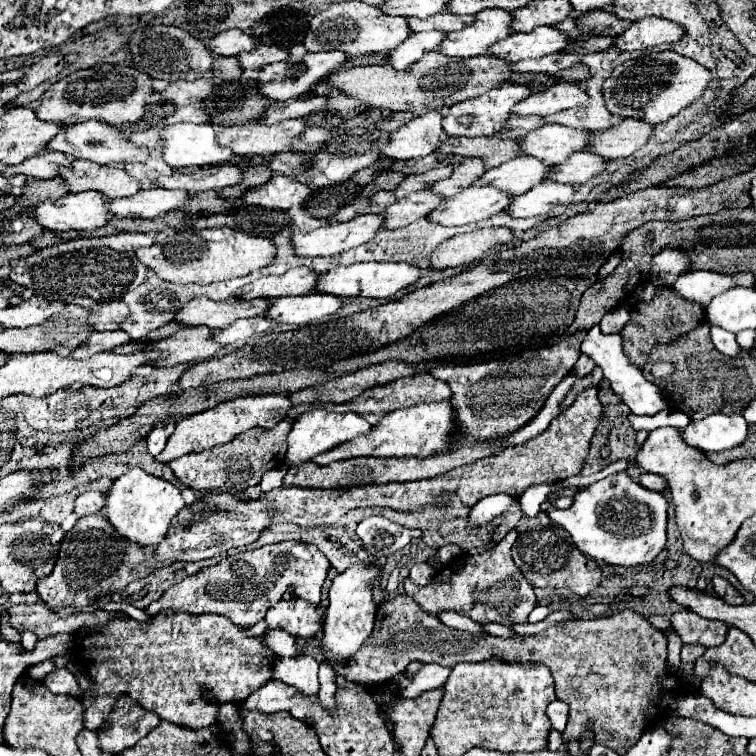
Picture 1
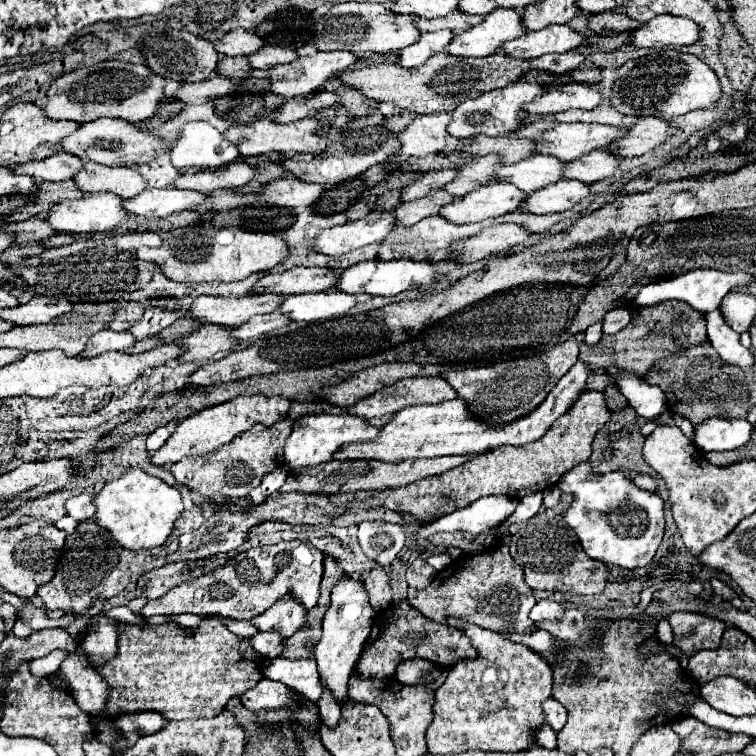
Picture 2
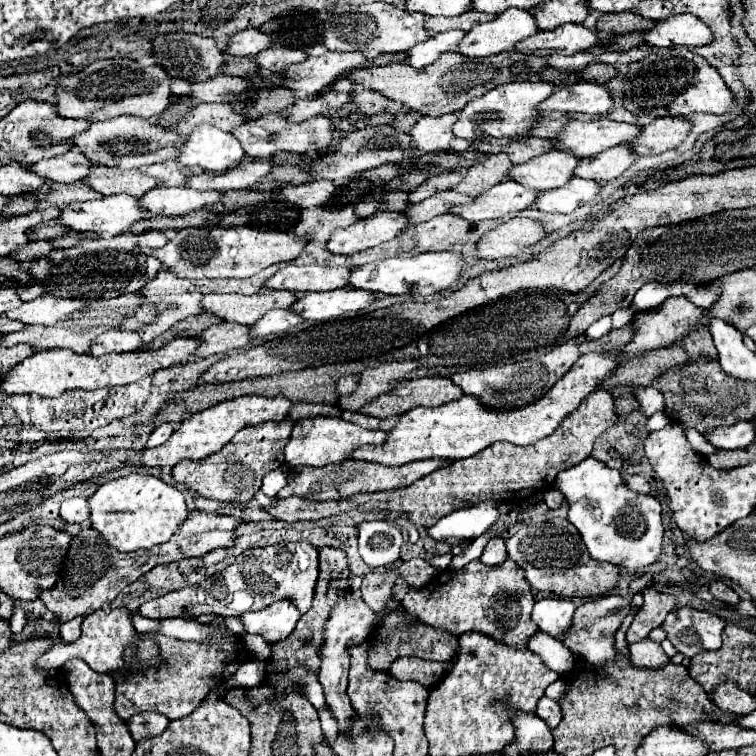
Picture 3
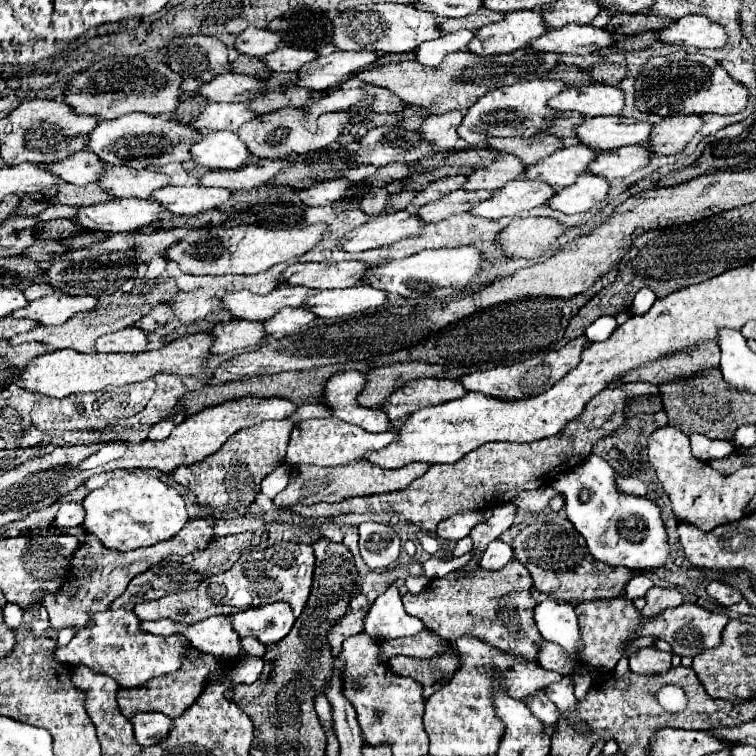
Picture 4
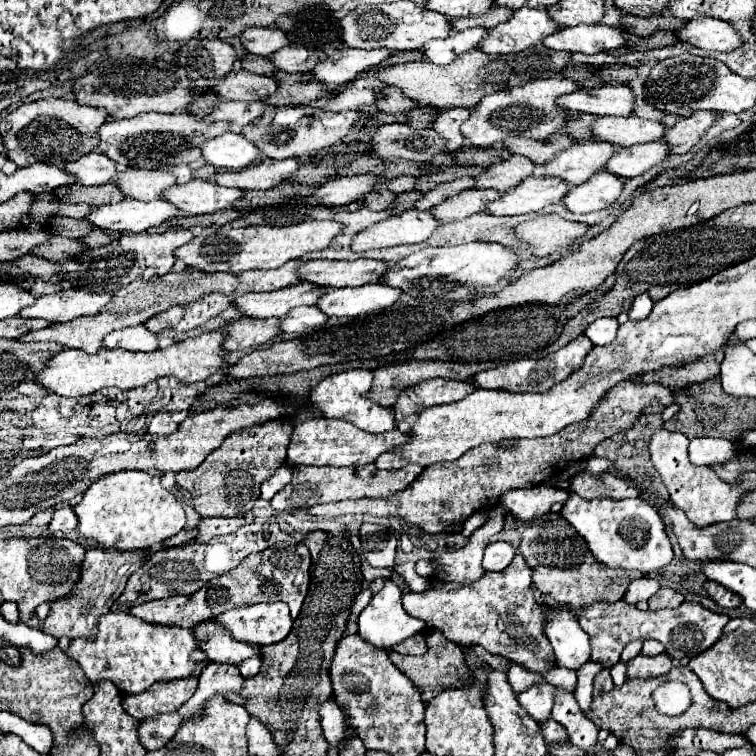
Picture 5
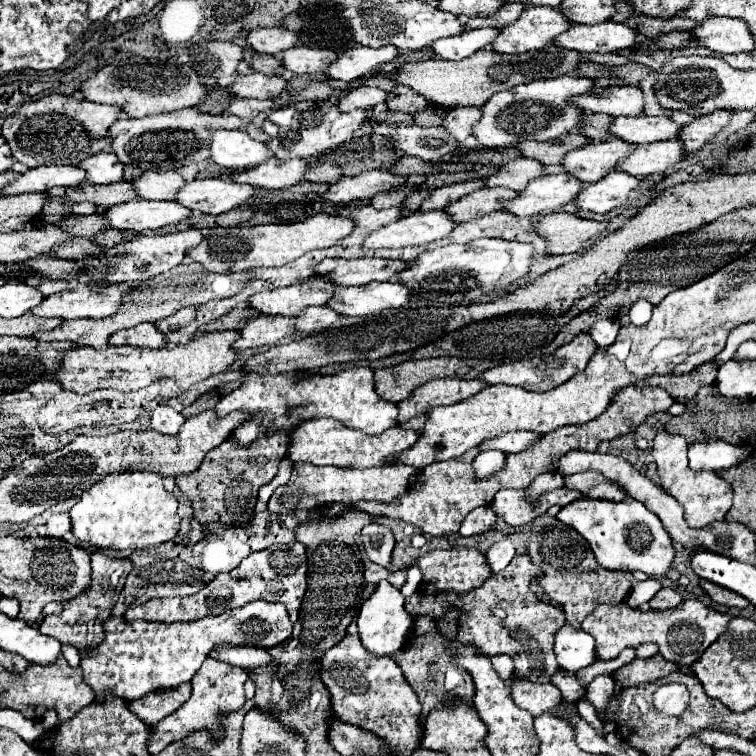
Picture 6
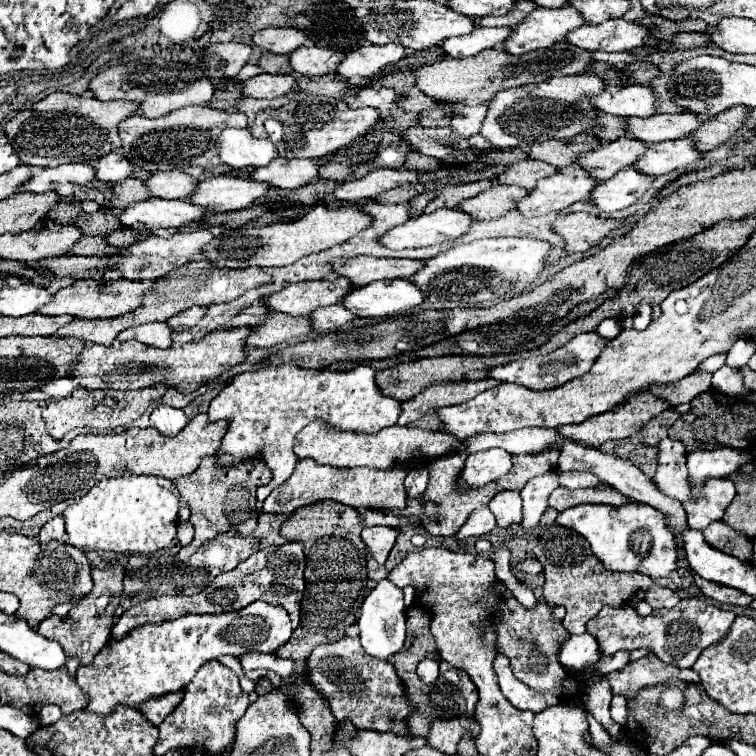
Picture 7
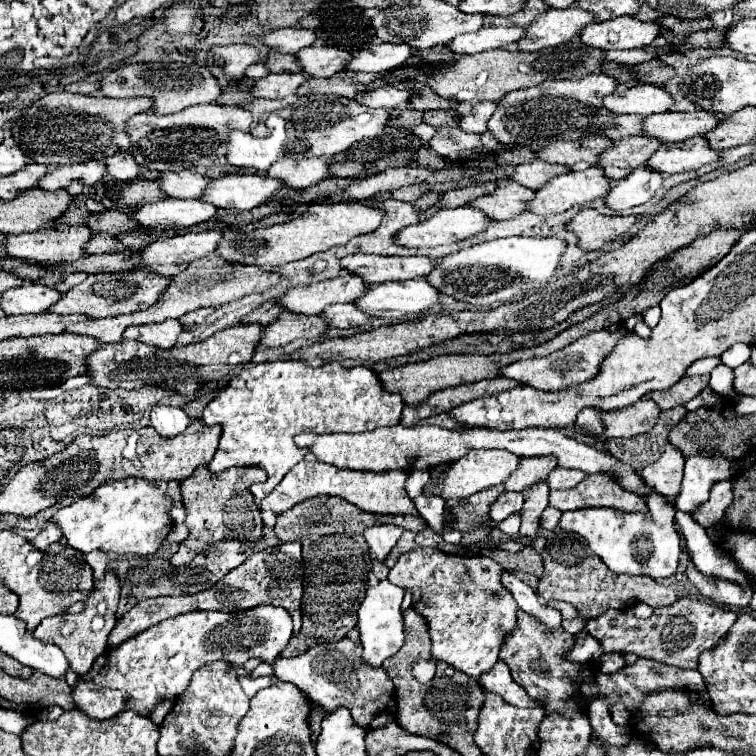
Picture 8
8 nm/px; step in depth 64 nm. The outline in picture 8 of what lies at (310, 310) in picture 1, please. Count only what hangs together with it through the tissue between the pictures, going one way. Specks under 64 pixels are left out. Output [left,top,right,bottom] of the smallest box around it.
[356,278,440,318]

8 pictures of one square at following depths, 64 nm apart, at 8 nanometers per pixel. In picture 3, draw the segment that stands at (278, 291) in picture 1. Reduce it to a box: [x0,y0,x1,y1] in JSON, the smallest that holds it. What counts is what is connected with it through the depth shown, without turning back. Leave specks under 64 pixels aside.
[268,264,352,292]

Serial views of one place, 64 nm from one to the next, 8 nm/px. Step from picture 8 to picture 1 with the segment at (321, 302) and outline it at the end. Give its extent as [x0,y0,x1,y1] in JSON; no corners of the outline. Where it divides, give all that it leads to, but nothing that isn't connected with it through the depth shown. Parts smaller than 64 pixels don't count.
[176,296,270,328]

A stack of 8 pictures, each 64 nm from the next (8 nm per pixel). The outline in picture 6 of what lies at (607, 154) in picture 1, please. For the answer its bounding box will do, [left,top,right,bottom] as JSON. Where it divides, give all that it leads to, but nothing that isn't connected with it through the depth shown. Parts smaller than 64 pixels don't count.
[680,110,734,152]

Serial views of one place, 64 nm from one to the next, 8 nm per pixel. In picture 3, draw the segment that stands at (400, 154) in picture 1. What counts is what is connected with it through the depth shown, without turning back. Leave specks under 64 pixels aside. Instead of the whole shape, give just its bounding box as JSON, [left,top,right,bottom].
[410,112,456,152]

